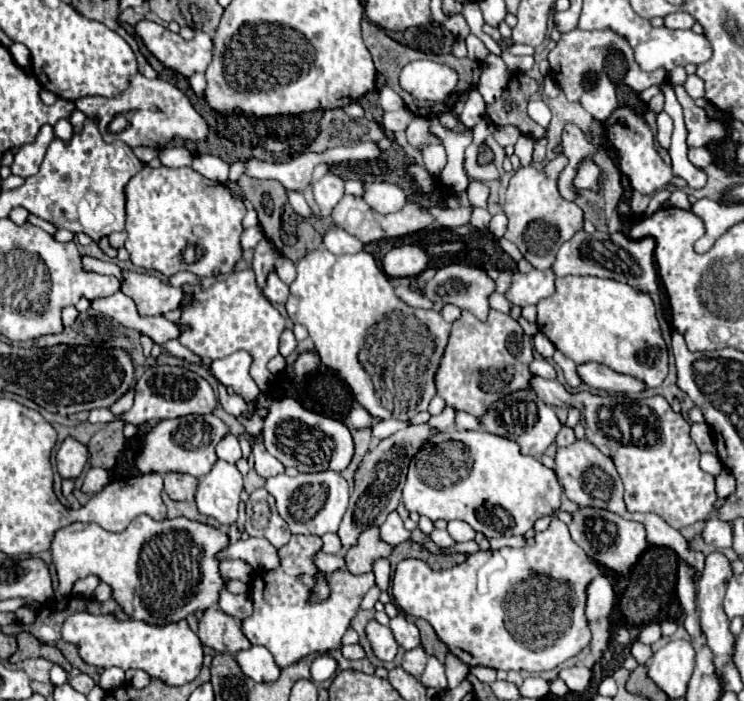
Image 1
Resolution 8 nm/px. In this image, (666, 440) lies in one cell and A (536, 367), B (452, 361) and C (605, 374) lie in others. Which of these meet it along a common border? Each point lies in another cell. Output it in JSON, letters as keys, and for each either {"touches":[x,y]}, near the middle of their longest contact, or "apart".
{"A":{"touches":[545,378]},"B":{"touches":[529,382]},"C":{"touches":[620,393]}}

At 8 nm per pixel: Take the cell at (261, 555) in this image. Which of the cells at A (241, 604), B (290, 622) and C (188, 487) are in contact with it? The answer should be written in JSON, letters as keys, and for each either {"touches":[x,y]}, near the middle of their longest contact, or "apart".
{"A":"apart","B":{"touches":[274,569]},"C":"apart"}

